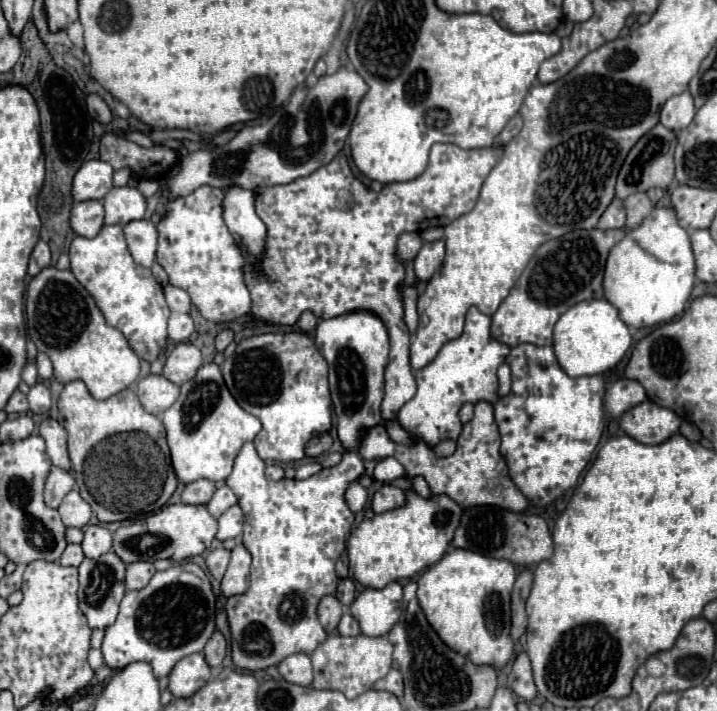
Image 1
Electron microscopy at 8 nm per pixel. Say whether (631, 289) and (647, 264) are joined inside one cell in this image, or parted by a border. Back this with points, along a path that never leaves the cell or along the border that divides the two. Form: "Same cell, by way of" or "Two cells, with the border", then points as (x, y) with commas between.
Same cell, by way of (634, 287)

